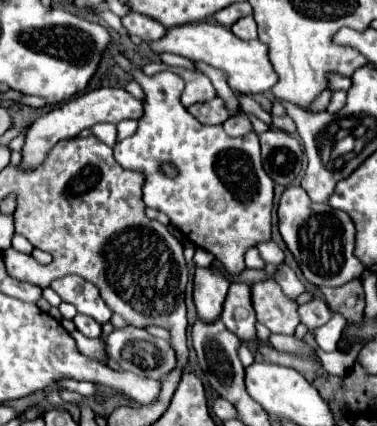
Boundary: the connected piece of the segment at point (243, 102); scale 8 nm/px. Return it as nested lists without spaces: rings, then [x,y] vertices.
[[[239,94],[239,103],[244,113],[247,115],[254,115],[268,126],[271,125],[272,120],[269,113],[264,111],[258,103],[256,103],[251,96]]]

